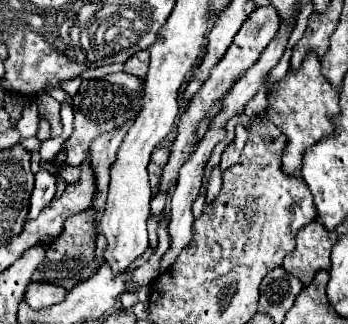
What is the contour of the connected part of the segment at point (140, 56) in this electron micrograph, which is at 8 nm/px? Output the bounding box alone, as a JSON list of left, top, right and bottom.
[123,50,149,76]

